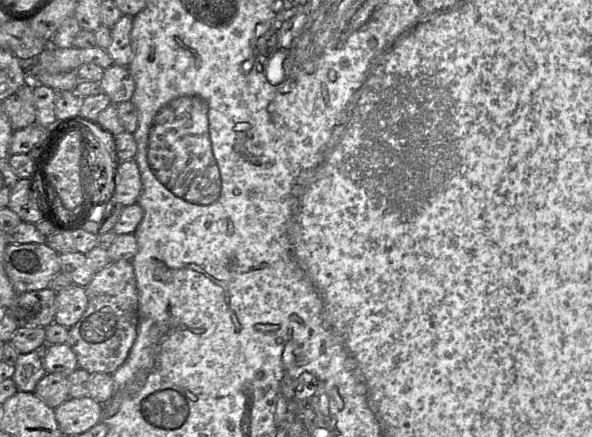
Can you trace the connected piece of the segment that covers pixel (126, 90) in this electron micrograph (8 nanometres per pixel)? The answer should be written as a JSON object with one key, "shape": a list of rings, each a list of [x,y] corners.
{"shape":[[[117,64],[104,69],[101,86],[103,92],[115,105],[129,101],[135,91],[135,81],[128,67]]]}

